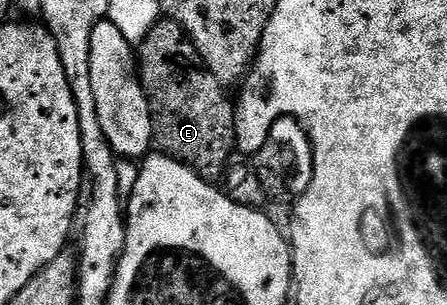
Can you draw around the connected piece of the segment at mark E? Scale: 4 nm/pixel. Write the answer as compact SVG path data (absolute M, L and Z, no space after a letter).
M162 18L156 27L149 30L139 45L136 57L141 87L149 102L149 112L153 114L153 142L160 154L170 155L183 166L191 168L200 179L220 180L234 158L233 147L238 146L235 103L225 96L226 88L205 70L197 46L189 40L189 34L171 18Z

